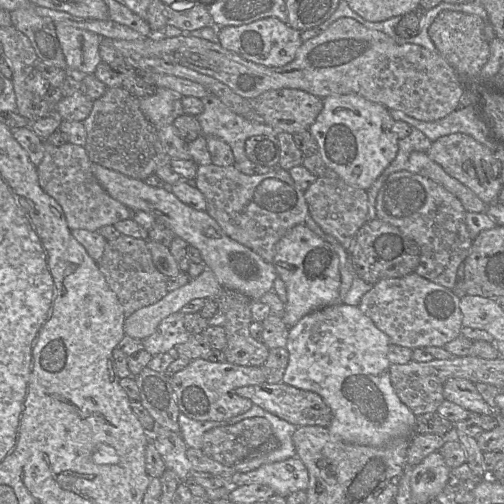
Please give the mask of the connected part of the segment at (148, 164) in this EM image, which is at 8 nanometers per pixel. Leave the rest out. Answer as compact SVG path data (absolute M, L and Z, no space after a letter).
M123 87L107 88L105 93L93 102L90 115L83 121L87 139L85 149L92 163L115 170L134 179L145 180L155 174L160 165L169 162L157 134L155 126L145 117L139 106L139 99L131 95Z

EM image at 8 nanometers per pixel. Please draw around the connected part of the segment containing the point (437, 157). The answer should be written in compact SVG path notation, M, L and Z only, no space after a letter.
M454 133L440 137L432 142L426 154L439 164L444 171L464 186L474 192L485 205L495 204L502 187L503 163L493 155L493 152L464 133Z

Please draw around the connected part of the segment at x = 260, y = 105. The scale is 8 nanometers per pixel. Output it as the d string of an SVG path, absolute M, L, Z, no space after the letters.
M299 89L269 90L250 101L251 109L277 133L309 130L323 109L323 99Z

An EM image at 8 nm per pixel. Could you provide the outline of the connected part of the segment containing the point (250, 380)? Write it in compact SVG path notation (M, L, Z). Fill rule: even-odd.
M207 359L192 360L170 377L180 413L196 421L223 421L247 412L254 404L249 399L238 396L236 389L264 383L266 375L262 367L239 366L227 361L215 363Z

